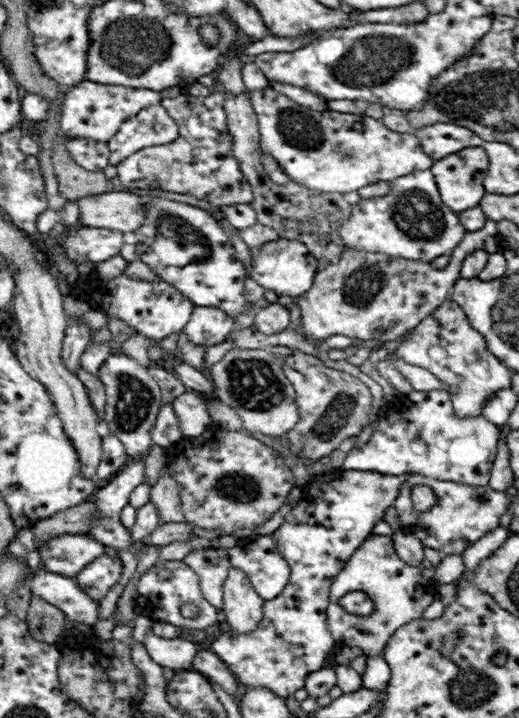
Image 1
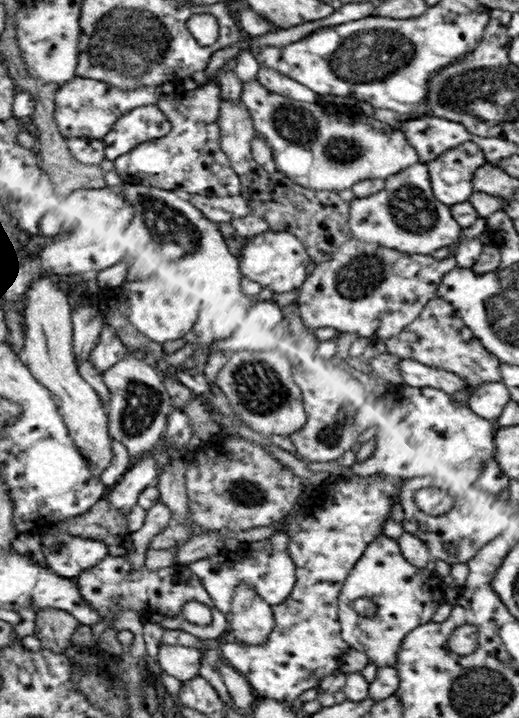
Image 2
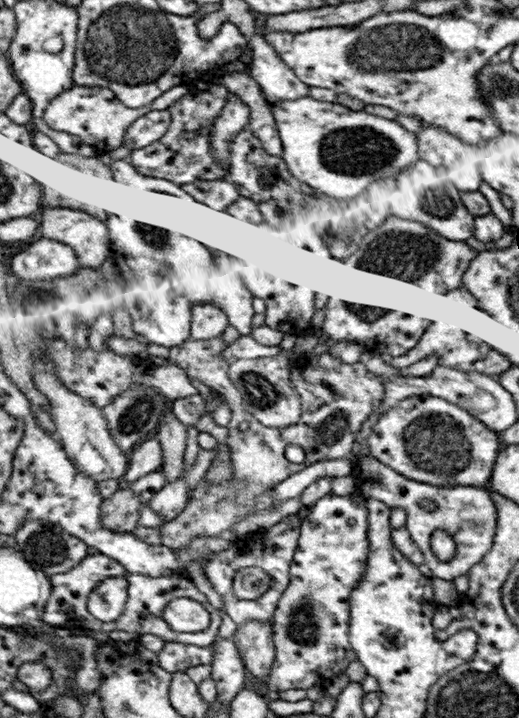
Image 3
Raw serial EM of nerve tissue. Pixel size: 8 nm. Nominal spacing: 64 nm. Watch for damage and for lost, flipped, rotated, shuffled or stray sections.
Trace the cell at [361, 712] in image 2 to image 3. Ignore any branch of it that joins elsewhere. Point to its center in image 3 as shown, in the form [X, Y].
[135, 694]

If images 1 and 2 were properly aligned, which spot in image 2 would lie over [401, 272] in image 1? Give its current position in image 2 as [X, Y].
[394, 267]

